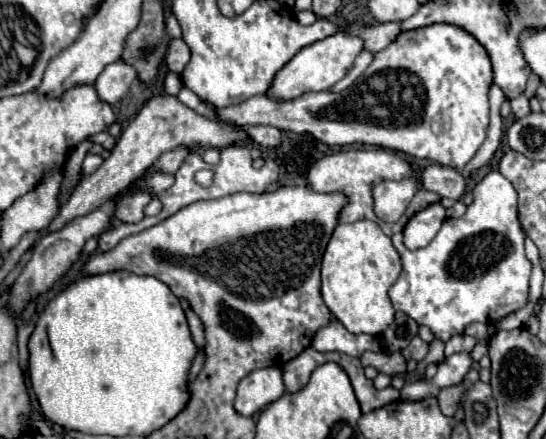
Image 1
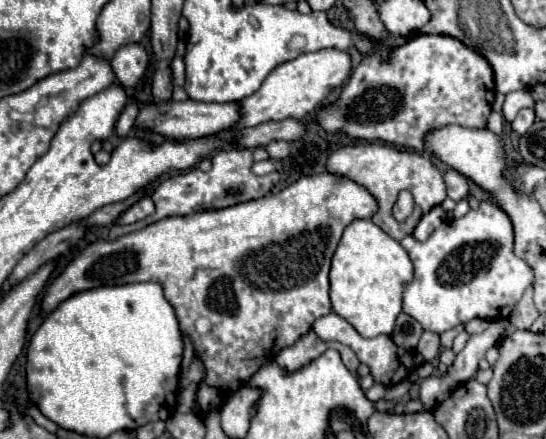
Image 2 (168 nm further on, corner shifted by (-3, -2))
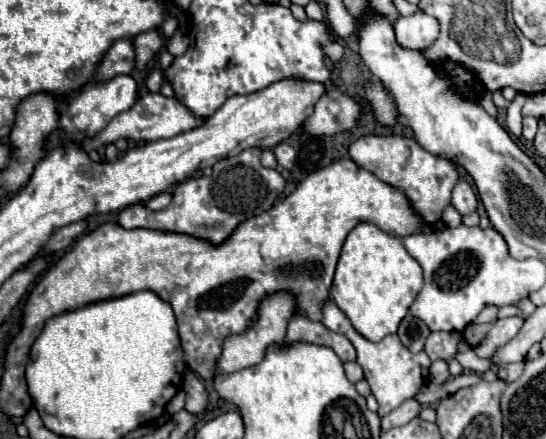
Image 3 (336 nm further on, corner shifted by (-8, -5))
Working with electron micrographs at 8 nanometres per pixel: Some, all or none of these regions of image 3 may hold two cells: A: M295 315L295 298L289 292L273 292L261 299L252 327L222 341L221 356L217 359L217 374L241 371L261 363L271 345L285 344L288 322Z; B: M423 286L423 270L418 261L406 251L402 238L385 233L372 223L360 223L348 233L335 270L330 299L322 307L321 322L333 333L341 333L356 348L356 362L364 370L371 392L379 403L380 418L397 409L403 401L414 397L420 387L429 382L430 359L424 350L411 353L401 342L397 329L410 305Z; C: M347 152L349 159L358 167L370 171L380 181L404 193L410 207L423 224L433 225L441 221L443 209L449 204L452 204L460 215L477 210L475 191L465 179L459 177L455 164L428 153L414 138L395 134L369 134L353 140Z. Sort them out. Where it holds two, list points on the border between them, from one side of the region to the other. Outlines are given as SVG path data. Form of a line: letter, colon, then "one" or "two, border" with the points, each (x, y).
A: one
B: two, border (330, 299), (351, 324), (369, 340), (377, 341), (388, 334), (396, 334)
C: two, border (459, 177), (454, 183), (450, 194), (451, 203)

